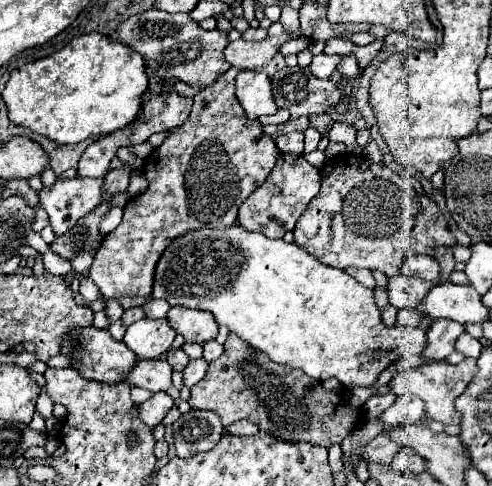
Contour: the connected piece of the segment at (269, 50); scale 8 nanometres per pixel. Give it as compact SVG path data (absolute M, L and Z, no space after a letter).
M282 33L280 37L266 37L264 41L258 43L238 39L228 43L228 47L224 49L224 57L232 67L240 71L262 69L278 53L278 47L288 39L292 39L288 33Z

